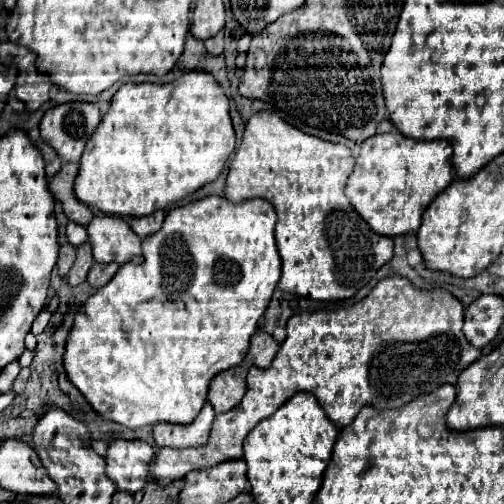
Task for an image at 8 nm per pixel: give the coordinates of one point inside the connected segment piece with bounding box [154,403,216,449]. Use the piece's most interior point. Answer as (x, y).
(195, 434)

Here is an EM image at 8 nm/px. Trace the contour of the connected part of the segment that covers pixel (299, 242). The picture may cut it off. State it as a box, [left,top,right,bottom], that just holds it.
[226,111,394,301]

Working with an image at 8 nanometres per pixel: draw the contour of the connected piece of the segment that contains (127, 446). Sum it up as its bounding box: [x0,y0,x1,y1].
[106,439,154,491]

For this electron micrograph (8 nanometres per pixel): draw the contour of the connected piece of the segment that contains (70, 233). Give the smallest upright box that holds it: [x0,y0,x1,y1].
[66,221,88,247]

